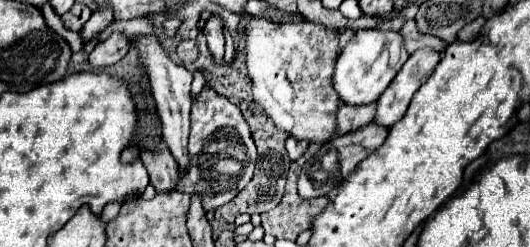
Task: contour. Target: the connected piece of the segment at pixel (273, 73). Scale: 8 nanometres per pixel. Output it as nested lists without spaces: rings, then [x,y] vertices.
[[[249,17],[243,29],[245,37],[245,61],[247,73],[253,83],[253,99],[261,105],[265,115],[287,135],[293,135],[297,141],[309,143],[327,143],[337,129],[337,109],[339,95],[333,87],[333,71],[339,57],[339,31],[325,27],[315,21],[301,23],[273,23],[259,17]]]

